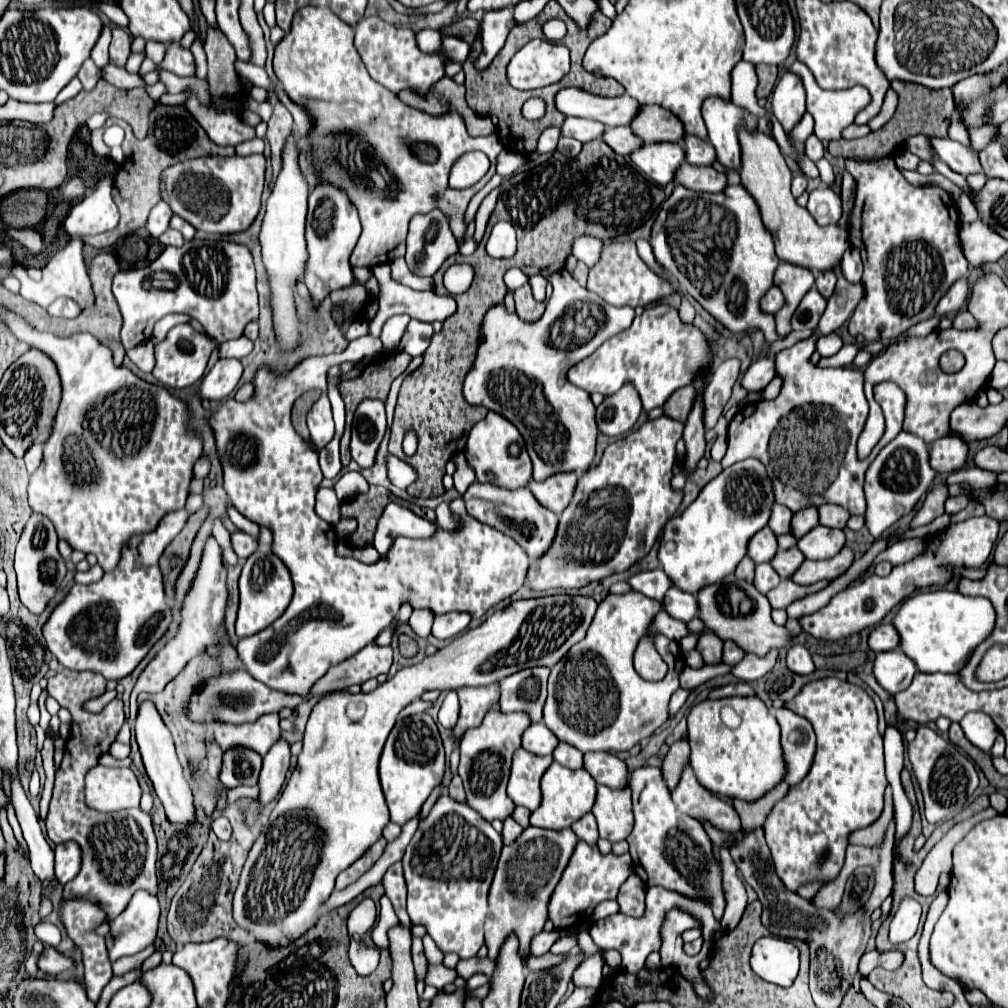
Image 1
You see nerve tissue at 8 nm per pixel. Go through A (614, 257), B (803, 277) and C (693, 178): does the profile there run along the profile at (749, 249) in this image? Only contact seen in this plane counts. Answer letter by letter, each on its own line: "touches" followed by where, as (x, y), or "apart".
A: touches (676, 280)
B: touches (776, 327)
C: touches (700, 191)

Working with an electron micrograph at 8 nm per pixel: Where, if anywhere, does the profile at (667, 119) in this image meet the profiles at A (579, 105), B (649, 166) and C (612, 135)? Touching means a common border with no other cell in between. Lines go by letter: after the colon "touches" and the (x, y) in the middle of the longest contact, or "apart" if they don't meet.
A: touches (636, 114)
B: touches (663, 141)
C: touches (635, 134)

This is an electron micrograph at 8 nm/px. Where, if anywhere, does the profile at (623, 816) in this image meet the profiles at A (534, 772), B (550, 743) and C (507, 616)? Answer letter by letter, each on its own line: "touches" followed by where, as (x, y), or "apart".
A: apart
B: apart
C: apart

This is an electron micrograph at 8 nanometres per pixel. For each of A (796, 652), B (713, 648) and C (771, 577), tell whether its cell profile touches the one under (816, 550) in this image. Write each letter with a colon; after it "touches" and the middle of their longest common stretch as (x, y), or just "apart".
A: apart
B: apart
C: apart

